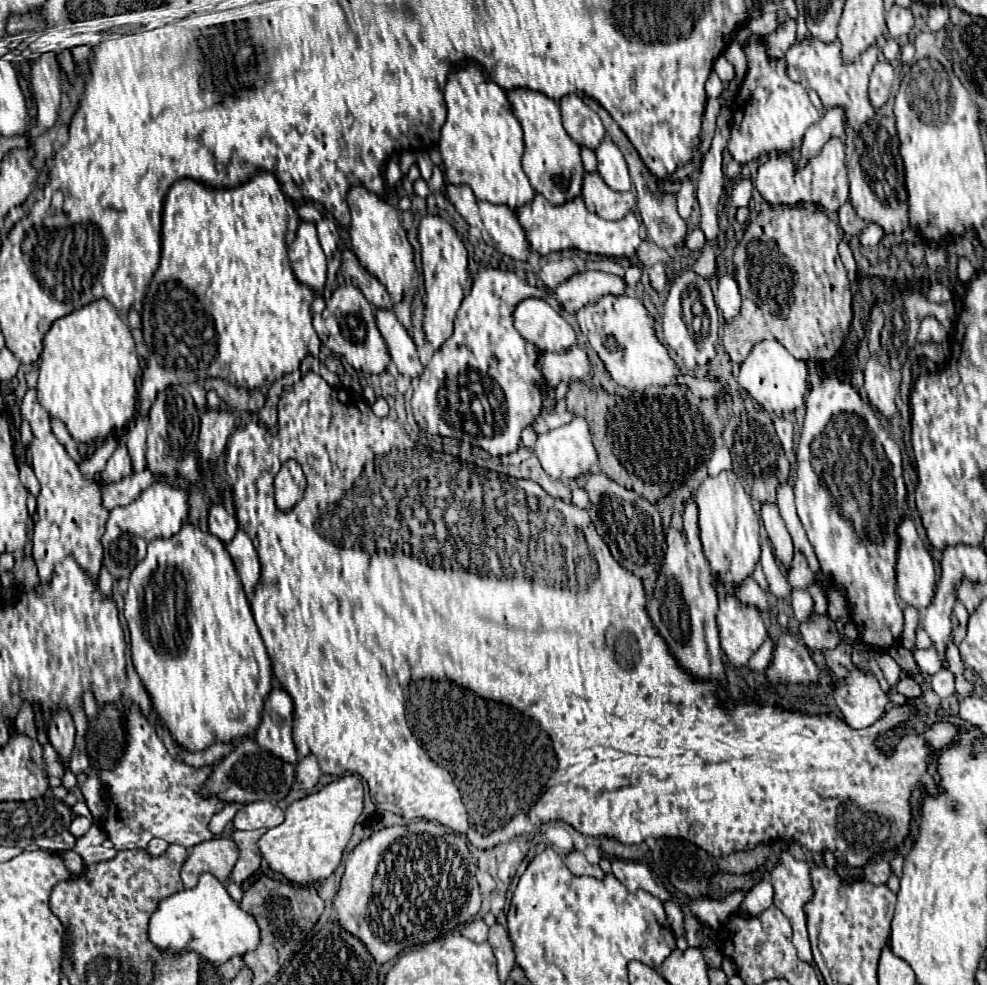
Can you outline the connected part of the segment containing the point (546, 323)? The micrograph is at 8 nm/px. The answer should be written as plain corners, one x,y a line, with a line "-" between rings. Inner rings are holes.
528,298
514,310
516,330
542,352
564,354
576,344
574,328
540,298

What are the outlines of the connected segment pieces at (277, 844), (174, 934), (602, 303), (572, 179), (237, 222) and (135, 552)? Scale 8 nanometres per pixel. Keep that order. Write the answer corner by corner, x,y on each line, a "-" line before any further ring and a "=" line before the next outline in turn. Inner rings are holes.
344,776
330,782
320,792
292,802
286,808
286,820
270,828
260,840
258,848
262,858
274,872
280,872
294,884
312,884
326,880
340,866
346,844
350,842
352,828
362,814
364,790
358,776
=
202,874
194,888
180,890
158,902
158,908
150,916
148,938
162,952
182,954
192,950
200,958
218,966
232,956
242,956
254,950
260,940
260,930
256,920
240,910
240,906
228,896
222,882
212,874
=
606,294
596,304
586,304
584,308
580,308
576,312
576,320
580,324
580,330
586,334
590,346
598,352
598,356
606,364
608,372
620,386
642,392
650,386
666,386
670,382
676,382
676,384
690,386
692,394
700,396
700,398
720,394
720,384
714,382
710,376
698,380
692,376
676,374
676,368
674,368
672,360
668,358
666,348
656,338
656,334
652,330
652,320
648,318
648,312
638,298
-
608,338
614,338
614,342
616,342
614,348
606,346
=
516,88
508,92
508,100
512,112
516,114
522,130
524,130
524,156
522,168
530,178
532,188
542,194
550,204
562,206
582,194
582,180
584,180
584,166
580,158
580,146
566,134
560,118
558,104
534,90
=
256,170
246,182
232,186
232,188
212,188
212,186
206,186
192,178
180,178
172,184
172,188
166,194
164,214
162,214
162,260
150,282
150,292
146,296
144,314
142,314
142,324
144,324
142,332
146,338
146,346
150,350
148,366
142,374
142,384
138,390
142,414
148,412
150,404
156,398
158,380
168,380
170,384
186,384
186,382
194,382
194,380
222,378
234,386
242,386
248,390
258,388
262,392
266,392
276,380
280,380
282,376
286,376
290,372
296,372
306,356
318,356
320,338
318,338
316,330
312,328
312,312
310,312
314,294
306,286
300,286
300,282
296,282
296,278
292,278
292,268
288,262
288,244
296,236
298,222
300,222
300,218
298,218
294,206
282,194
280,184
274,178
274,174
270,174
266,170
=
166,480
154,482
146,488
132,504
114,508
106,522
106,534
102,538
104,564
116,580
130,576
134,566
144,558
146,544
154,538
170,538
180,530
190,512
188,490
182,486
172,486

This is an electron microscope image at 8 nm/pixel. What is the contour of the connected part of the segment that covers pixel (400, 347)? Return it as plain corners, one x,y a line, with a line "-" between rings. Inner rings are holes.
378,310
376,324
378,324
382,338
386,340
388,352
390,352
392,362
396,364
398,372
408,378
420,378
424,366
418,358
412,338
408,336
406,328
398,322
396,314
388,314
388,310

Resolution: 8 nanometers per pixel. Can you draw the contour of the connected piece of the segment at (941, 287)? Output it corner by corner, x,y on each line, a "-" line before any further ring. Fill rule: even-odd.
934,280
934,282
932,282
927,297
930,298
932,302
950,302
950,300
953,300
950,288
948,288
944,282
940,282
940,280

